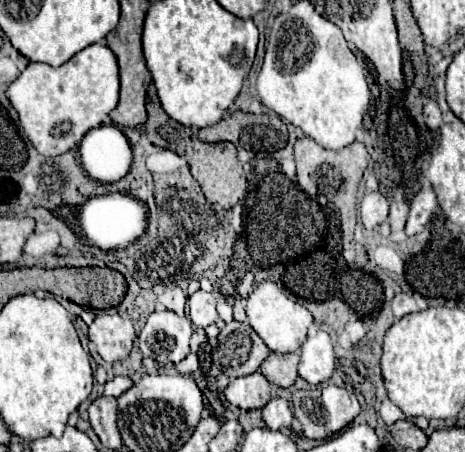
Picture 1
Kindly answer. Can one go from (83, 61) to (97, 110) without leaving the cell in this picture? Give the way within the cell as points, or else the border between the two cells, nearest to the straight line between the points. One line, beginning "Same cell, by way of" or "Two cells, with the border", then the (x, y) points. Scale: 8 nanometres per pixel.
Same cell, by way of (91, 105)

